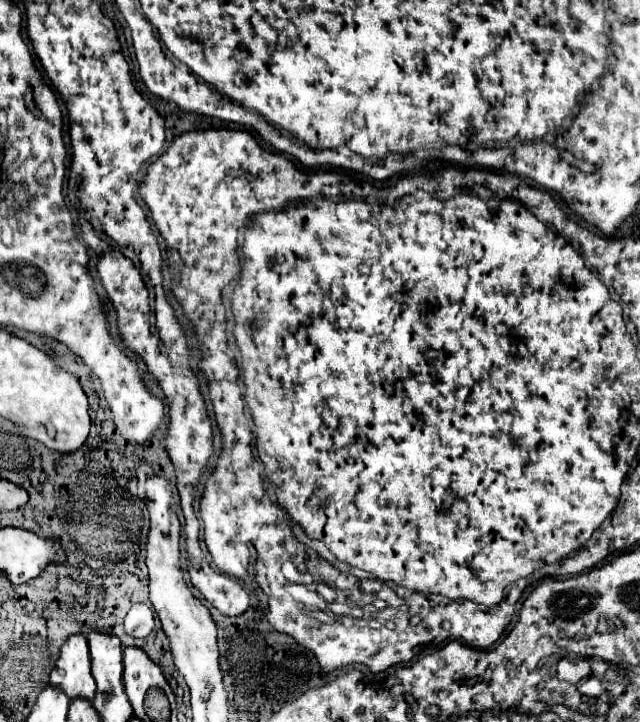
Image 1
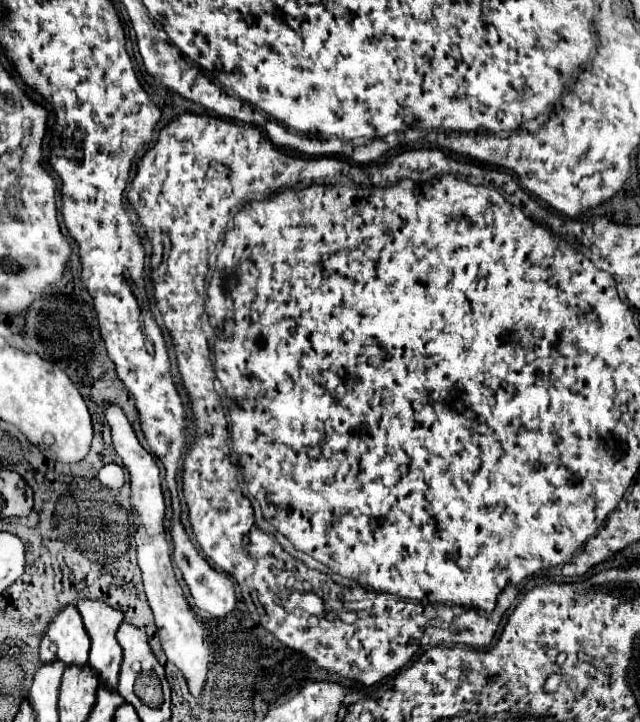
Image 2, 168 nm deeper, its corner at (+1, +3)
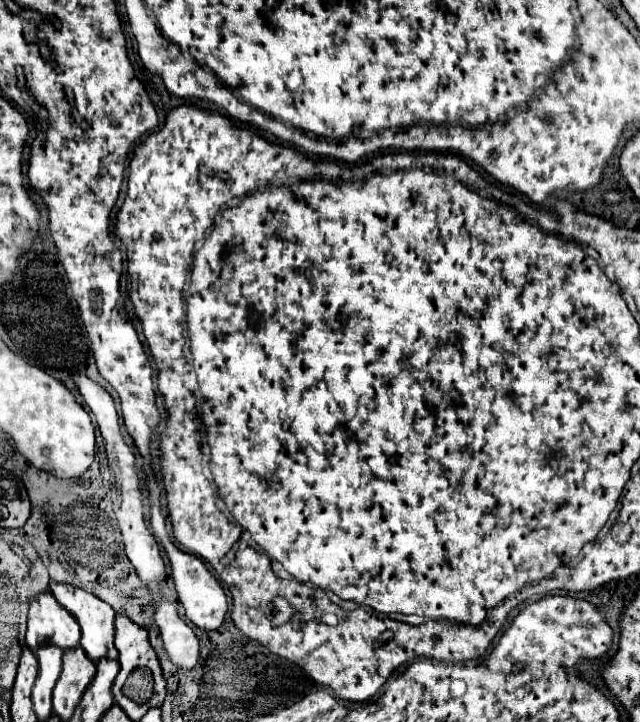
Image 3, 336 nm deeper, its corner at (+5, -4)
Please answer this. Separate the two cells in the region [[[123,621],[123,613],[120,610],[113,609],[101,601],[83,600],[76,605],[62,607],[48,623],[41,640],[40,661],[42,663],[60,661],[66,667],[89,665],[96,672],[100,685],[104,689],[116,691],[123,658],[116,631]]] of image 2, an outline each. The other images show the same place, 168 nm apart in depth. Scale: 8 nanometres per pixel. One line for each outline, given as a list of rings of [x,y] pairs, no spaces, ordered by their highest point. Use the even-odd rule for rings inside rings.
[[[79,601],[76,604],[76,608],[81,615],[83,625],[91,642],[88,665],[96,672],[100,685],[104,687],[104,689],[116,691],[123,658],[121,646],[119,646],[119,642],[117,642],[116,631],[119,630],[119,626],[121,626],[124,621],[123,613],[101,601]]]
[[[76,605],[62,607],[48,623],[39,648],[42,663],[60,661],[64,666],[86,666],[90,639]]]

